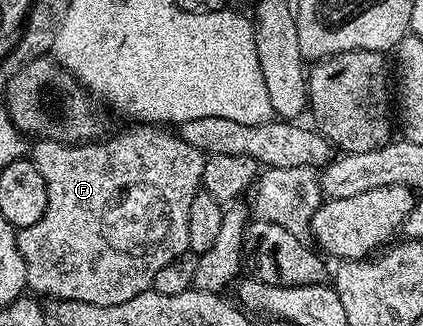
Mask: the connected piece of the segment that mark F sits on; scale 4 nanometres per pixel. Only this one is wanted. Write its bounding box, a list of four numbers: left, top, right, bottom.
[17,122,207,306]

